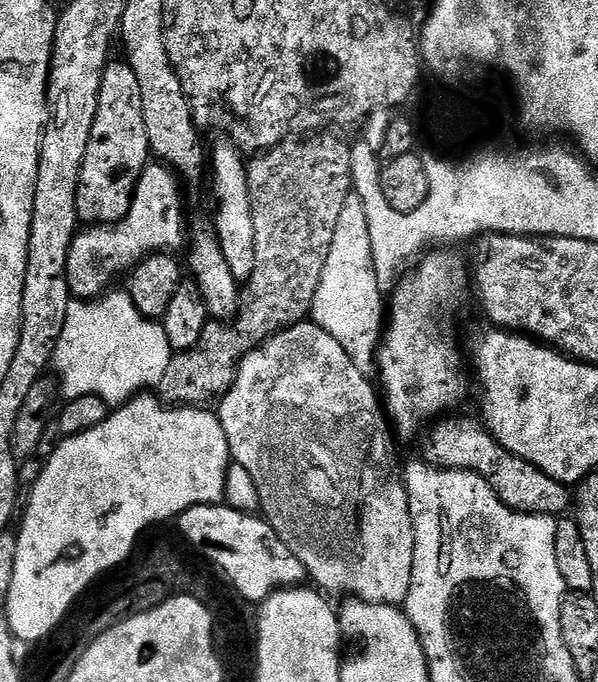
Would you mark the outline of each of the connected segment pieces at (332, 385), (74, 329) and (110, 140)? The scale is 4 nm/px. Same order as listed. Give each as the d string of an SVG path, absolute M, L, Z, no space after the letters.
M301 322L281 332L275 332L269 340L264 340L254 350L244 355L240 367L236 370L234 386L219 401L218 415L222 430L228 439L231 459L241 464L245 470L250 470L250 478L260 499L263 519L268 521L268 525L278 534L278 538L286 542L286 546L298 558L298 562L302 562L305 573L313 580L311 583L325 593L345 592L343 594L345 597L365 600L371 604L400 606L408 599L414 570L414 526L402 464L400 468L400 456L396 453L395 442L392 441L394 432L390 427L389 417L382 411L382 400L377 389L376 392L372 389L372 382L354 366L346 351L342 350L342 346L326 330L313 322Z
M109 291L95 300L72 299L66 326L52 355L58 388L65 401L97 396L109 406L127 404L133 396L157 387L174 355L163 323L148 320L127 291Z
M110 62L102 74L98 114L94 118L90 146L86 146L86 158L82 162L82 174L76 195L77 217L88 226L114 224L123 218L128 212L128 207L132 205L132 195L136 192L136 184L149 163L150 149L146 134L146 118L142 114L142 90L138 87L138 78L127 62L120 62L120 64Z

